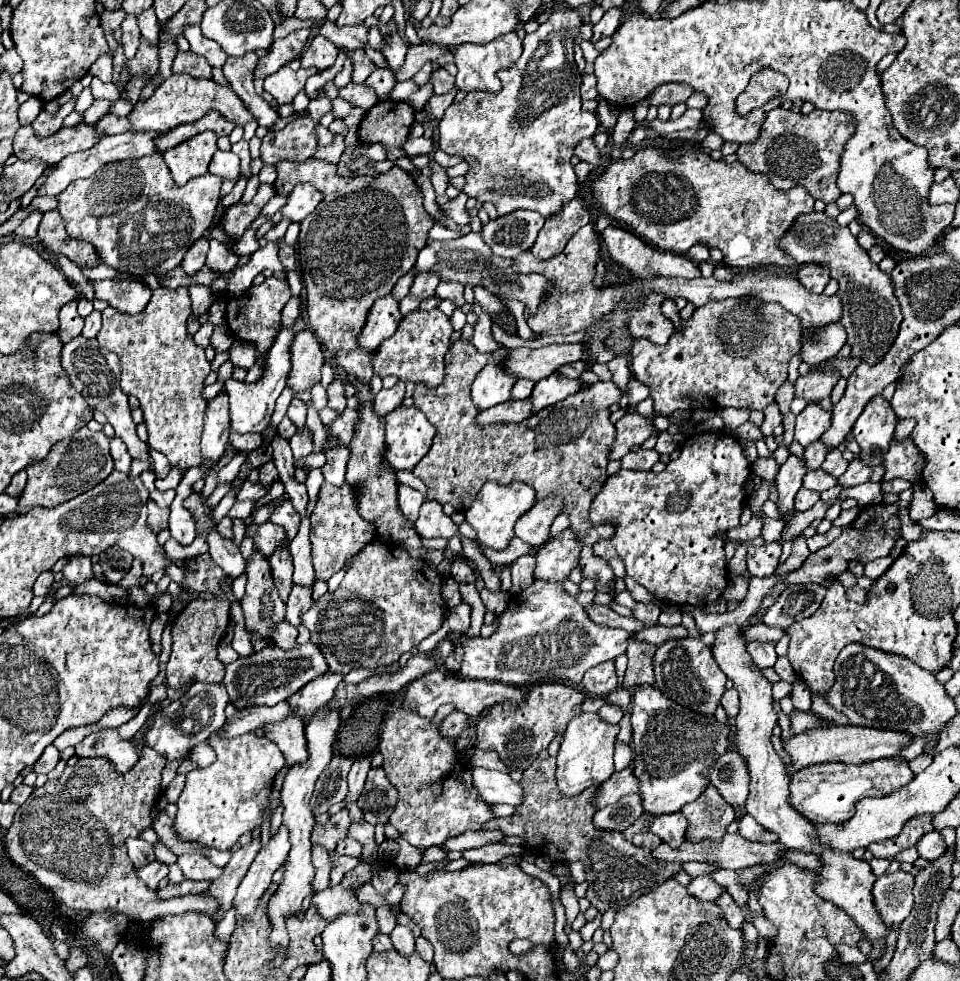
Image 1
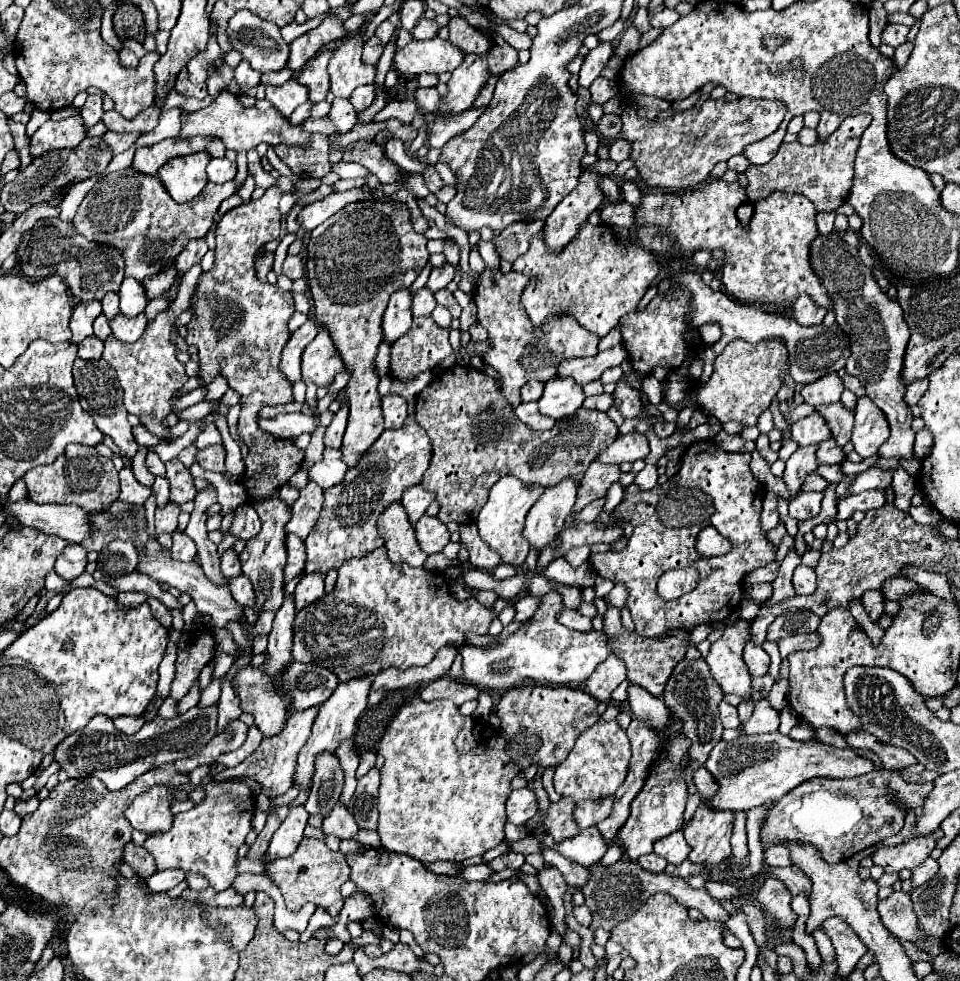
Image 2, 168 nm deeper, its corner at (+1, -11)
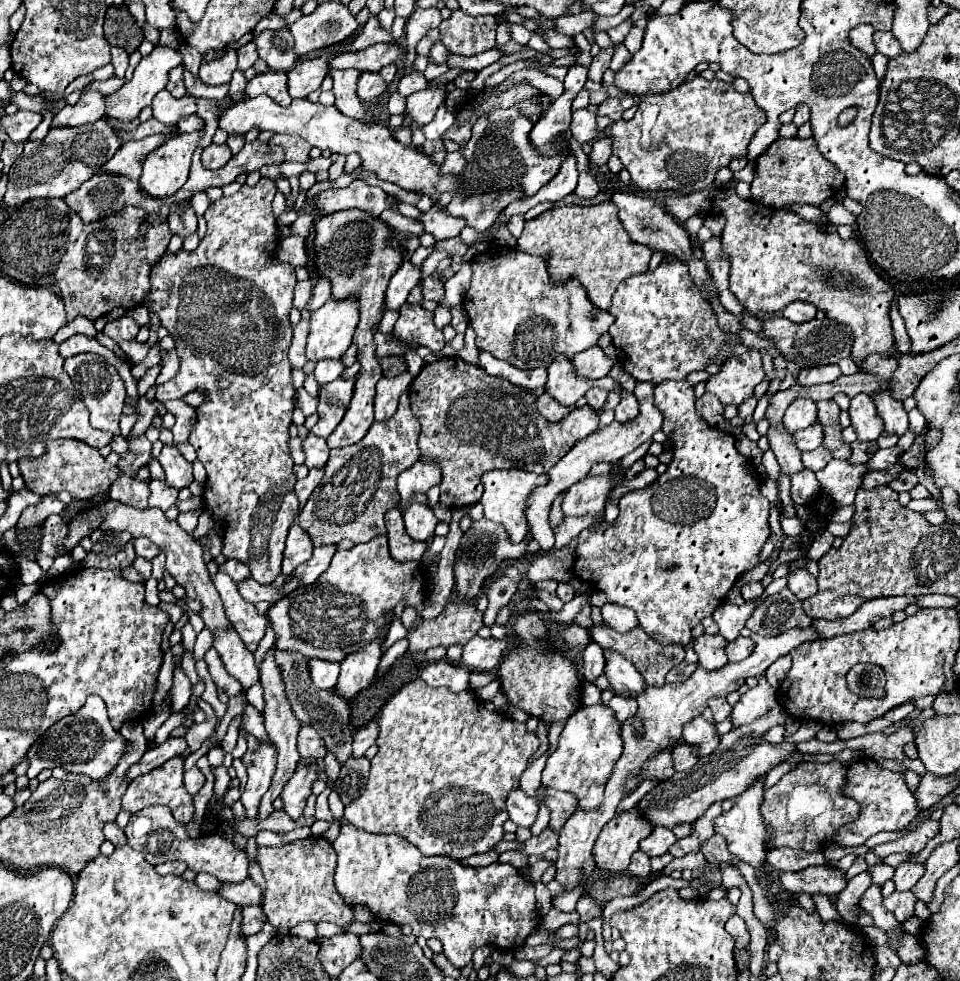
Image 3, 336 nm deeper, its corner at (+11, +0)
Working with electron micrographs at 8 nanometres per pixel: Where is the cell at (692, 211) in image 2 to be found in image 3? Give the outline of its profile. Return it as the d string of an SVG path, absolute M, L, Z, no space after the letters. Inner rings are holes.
M705 188L689 196L675 196L665 200L667 212L675 216L679 222L685 222L693 214L723 214L727 224L721 234L723 254L731 260L729 270L729 288L735 298L753 314L779 314L787 304L801 300L811 302L819 310L827 314L827 318L847 324L854 334L851 360L861 370L865 358L869 354L897 354L895 338L889 320L889 304L895 298L895 290L889 282L885 282L869 264L865 250L859 246L855 238L843 240L839 234L829 234L817 228L815 222L805 222L801 216L777 208L767 208L757 204L757 210L751 202L739 198L733 188Z

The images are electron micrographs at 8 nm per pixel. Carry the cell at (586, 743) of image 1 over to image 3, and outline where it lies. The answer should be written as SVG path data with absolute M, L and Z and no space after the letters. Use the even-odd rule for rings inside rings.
M605 704L581 706L567 720L567 726L561 732L557 750L547 758L541 782L547 788L571 792L579 800L577 810L597 810L603 802L605 784L621 752L623 752L621 724L615 720L613 710L607 708Z

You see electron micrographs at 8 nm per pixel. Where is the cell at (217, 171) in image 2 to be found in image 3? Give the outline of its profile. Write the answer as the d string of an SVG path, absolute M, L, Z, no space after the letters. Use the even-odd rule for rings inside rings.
M209 144L207 148L203 148L201 160L211 170L219 170L219 168L223 168L229 162L231 156L233 154L231 154L231 150L229 150L227 144Z

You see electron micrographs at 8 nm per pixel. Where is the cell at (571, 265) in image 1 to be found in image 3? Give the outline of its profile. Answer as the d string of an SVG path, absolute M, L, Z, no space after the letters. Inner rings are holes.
M601 202L595 206L555 206L525 224L523 234L517 240L517 250L535 256L551 254L549 274L553 280L567 280L571 276L579 278L589 294L589 300L597 308L609 310L619 282L633 274L645 272L653 254L647 246L629 238L617 212L619 210L613 202Z

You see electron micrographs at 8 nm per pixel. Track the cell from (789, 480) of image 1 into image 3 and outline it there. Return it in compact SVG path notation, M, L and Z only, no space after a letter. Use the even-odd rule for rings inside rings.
M815 422L815 424L811 424L811 426L805 428L805 430L797 430L797 432L793 434L793 438L795 438L797 448L799 448L801 452L815 450L815 448L819 448L821 442L823 442L823 426L821 426L819 422Z

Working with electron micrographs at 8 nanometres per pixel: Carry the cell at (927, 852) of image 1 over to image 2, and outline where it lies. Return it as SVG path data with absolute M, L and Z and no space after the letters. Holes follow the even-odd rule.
M927 857L925 863L921 863L919 867L913 869L913 877L911 877L911 881L913 881L913 889L919 887L919 885L923 885L925 881L929 881L935 873L937 873L937 861L935 861L933 857Z

